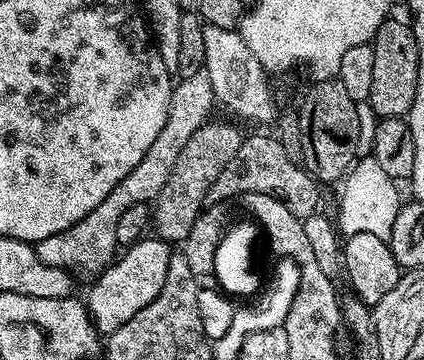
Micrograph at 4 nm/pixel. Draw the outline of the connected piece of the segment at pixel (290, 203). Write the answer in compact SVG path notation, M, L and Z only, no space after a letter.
M250 135L243 138L240 149L236 149L236 157L228 161L228 165L212 181L210 199L230 199L248 193L268 193L276 197L297 219L307 219L319 214L318 190L320 184L297 158L290 156L290 151L278 139L270 135Z

